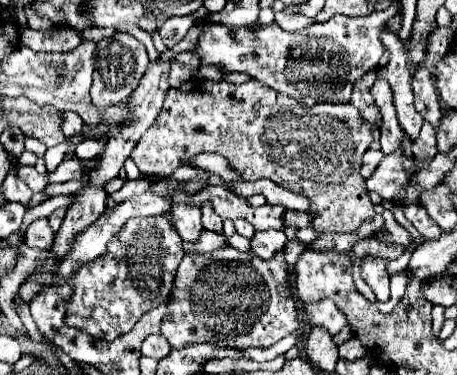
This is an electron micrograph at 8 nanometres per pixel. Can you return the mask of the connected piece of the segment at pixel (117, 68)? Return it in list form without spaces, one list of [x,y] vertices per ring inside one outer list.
[[[113,33],[107,39],[97,41],[95,47],[95,73],[93,73],[93,105],[101,105],[101,109],[113,107],[129,99],[129,95],[139,85],[139,79],[145,75],[149,57],[147,49],[127,33]]]

